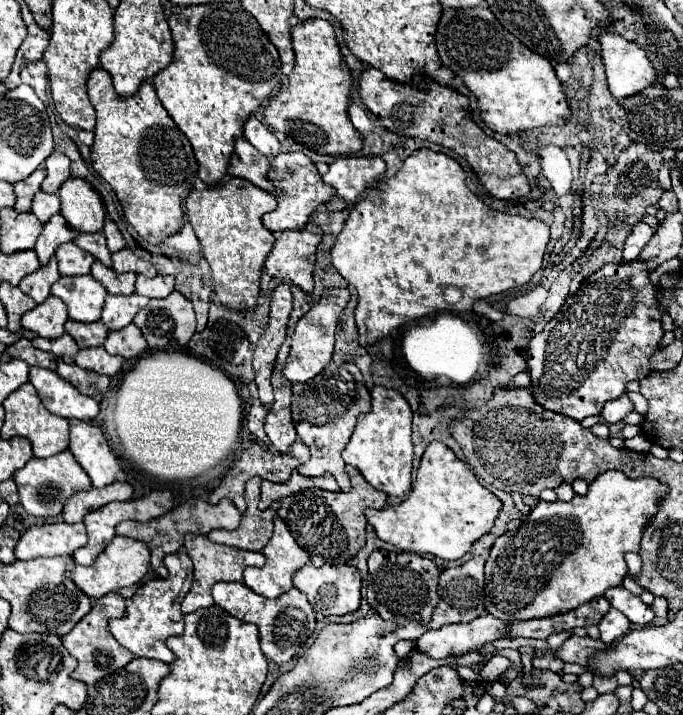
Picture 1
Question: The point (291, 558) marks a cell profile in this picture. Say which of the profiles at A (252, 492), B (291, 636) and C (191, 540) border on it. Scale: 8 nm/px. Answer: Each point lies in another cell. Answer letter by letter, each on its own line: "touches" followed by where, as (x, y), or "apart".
A: touches (271, 535)
B: touches (263, 595)
C: touches (255, 566)

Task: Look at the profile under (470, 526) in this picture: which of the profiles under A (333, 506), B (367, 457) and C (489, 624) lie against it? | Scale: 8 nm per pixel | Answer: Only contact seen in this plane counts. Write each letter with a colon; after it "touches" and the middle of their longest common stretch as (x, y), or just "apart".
A: touches (373, 508)
B: touches (409, 491)
C: apart

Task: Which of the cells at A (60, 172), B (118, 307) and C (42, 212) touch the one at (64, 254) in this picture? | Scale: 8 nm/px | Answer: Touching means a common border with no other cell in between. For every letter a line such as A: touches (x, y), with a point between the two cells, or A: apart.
A: apart
B: apart
C: apart

